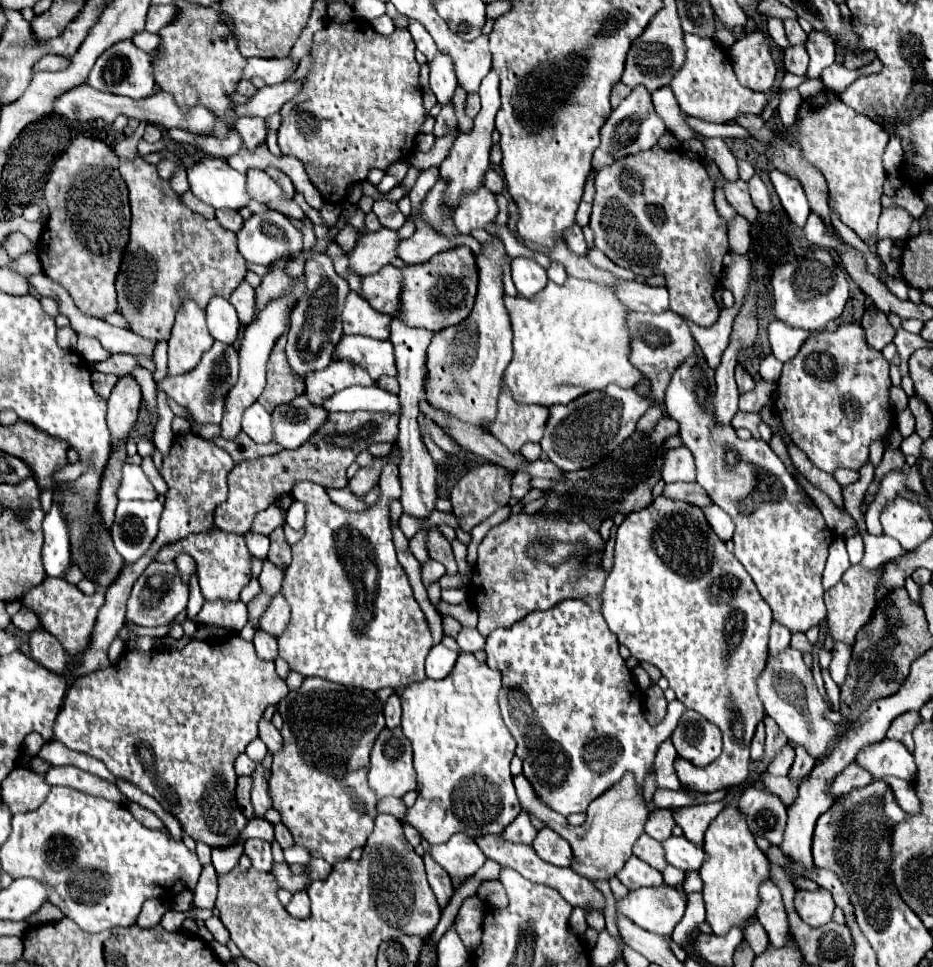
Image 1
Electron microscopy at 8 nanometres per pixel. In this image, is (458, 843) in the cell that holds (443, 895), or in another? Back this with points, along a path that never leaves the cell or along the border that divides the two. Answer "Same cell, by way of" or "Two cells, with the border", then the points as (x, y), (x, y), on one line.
Two cells, with the border (430, 845), (429, 854), (431, 854), (431, 858), (434, 858), (435, 862), (443, 870), (447, 871), (456, 890)

